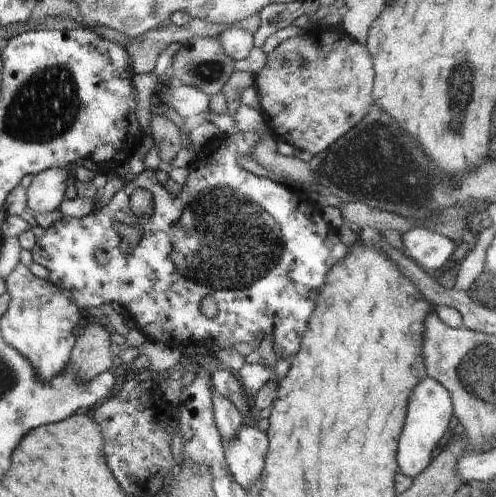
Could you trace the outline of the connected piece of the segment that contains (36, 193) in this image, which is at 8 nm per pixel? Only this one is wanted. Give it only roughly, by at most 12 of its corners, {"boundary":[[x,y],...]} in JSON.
{"boundary":[[68,169],[35,175],[25,190],[36,214],[59,210],[65,202]]}

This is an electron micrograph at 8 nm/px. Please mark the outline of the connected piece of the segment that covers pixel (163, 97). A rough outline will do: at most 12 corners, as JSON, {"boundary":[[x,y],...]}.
{"boundary":[[162,86],[156,97],[186,118],[209,110],[210,97],[201,89]]}

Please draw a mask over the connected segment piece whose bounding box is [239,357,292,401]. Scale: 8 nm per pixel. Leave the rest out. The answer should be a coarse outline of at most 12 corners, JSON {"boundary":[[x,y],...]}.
{"boundary":[[278,358],[274,368],[245,363],[240,384],[252,401],[266,382],[283,380],[292,358]]}

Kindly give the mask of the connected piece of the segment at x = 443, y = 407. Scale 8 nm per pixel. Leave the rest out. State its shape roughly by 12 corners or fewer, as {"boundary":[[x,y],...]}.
{"boundary":[[427,374],[411,391],[399,471],[414,479],[448,433],[453,403]]}

